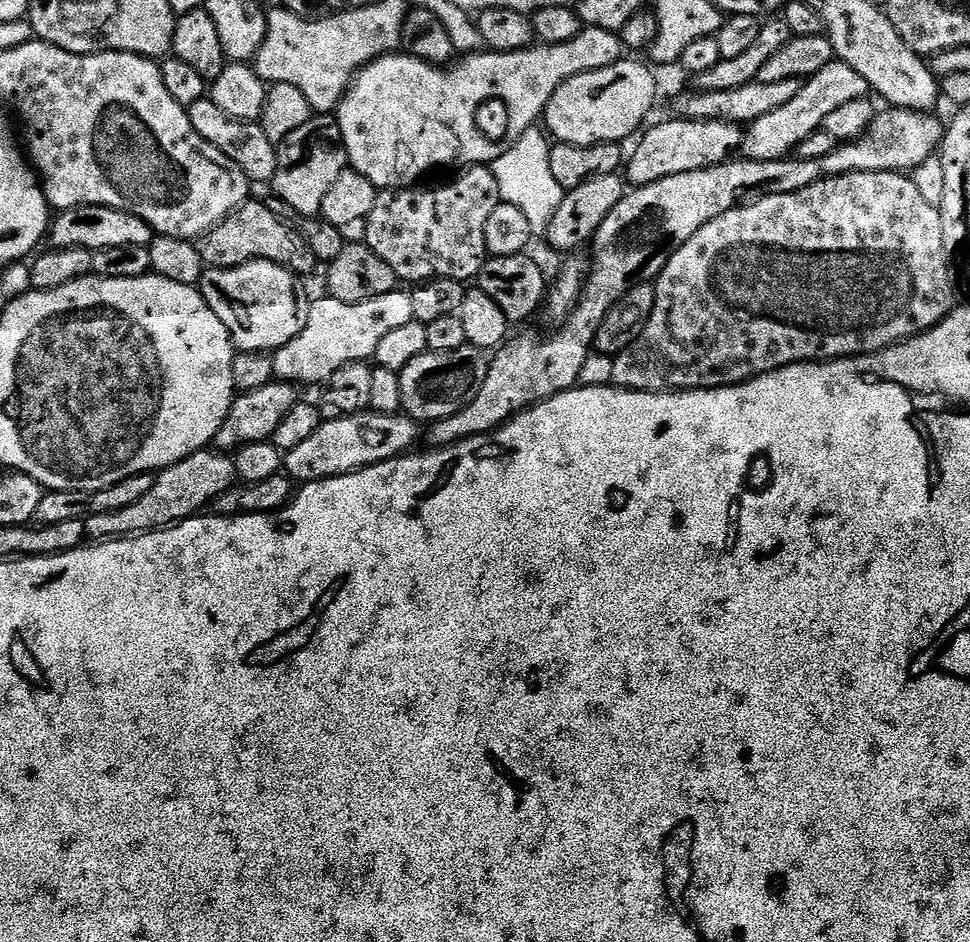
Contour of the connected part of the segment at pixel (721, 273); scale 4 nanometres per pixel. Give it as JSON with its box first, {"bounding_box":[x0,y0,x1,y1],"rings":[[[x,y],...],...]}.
{"bounding_box":[612,172,954,392],"rings":[[[847,172],[841,176],[828,176],[826,179],[814,182],[810,186],[806,186],[797,192],[791,192],[790,194],[774,194],[773,196],[767,196],[761,200],[756,200],[753,204],[731,208],[726,214],[722,214],[718,218],[714,218],[706,226],[702,226],[702,230],[698,230],[698,234],[694,234],[694,238],[690,238],[690,242],[686,242],[686,246],[682,246],[682,250],[678,250],[670,258],[670,262],[664,267],[662,274],[656,277],[654,287],[656,289],[654,310],[650,314],[650,318],[646,322],[642,334],[628,349],[621,352],[620,355],[615,357],[612,361],[612,365],[614,366],[614,378],[612,379],[612,384],[617,388],[626,388],[634,392],[666,392],[669,390],[695,390],[697,388],[729,388],[732,384],[746,384],[750,380],[755,380],[758,376],[765,376],[767,372],[776,372],[779,368],[785,368],[791,364],[827,362],[830,360],[842,360],[854,356],[867,356],[870,352],[880,352],[884,348],[890,348],[894,344],[910,340],[912,337],[918,336],[922,332],[927,332],[930,328],[935,328],[945,316],[951,313],[954,307],[954,301],[952,301],[954,276],[950,271],[950,265],[948,263],[948,251],[944,249],[940,209],[937,205],[926,202],[926,198],[922,198],[922,190],[918,190],[918,186],[913,182],[911,175],[898,172]]]}

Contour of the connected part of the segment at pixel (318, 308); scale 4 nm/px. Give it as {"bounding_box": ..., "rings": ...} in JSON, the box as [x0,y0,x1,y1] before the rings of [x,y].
{"bounding_box":[272,290,414,386],"rings":[[[403,290],[387,292],[378,298],[370,298],[357,304],[323,299],[311,301],[304,329],[300,331],[298,338],[277,348],[272,356],[272,365],[281,381],[297,386],[323,385],[338,370],[342,370],[342,366],[371,361],[378,350],[378,342],[382,342],[382,338],[386,338],[390,330],[406,326],[412,321],[414,314],[412,297]]]}

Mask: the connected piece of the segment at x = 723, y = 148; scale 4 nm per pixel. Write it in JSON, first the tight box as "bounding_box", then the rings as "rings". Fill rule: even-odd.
{"bounding_box":[626,120,744,185],"rings":[[[668,120],[665,124],[656,124],[636,144],[626,160],[626,180],[629,185],[653,184],[662,178],[674,174],[686,174],[694,170],[712,168],[723,164],[733,155],[732,152],[744,142],[741,125],[731,124],[725,120]]]}

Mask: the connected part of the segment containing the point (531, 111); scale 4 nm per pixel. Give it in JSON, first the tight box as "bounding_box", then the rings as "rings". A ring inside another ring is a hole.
{"bounding_box":[338,27,626,190],"rings":[[[585,27],[570,42],[537,43],[531,48],[520,48],[516,52],[480,50],[477,56],[468,56],[465,60],[457,59],[451,66],[428,64],[411,54],[400,55],[382,56],[361,68],[338,109],[340,129],[348,151],[351,171],[370,178],[377,190],[415,185],[419,176],[426,175],[431,168],[436,168],[439,164],[491,165],[492,161],[500,157],[501,145],[496,145],[476,121],[480,107],[487,100],[504,100],[509,114],[512,115],[513,133],[531,132],[548,109],[550,98],[556,93],[558,86],[583,72],[614,66],[619,60],[625,59],[626,49],[623,39],[617,33]]]}

